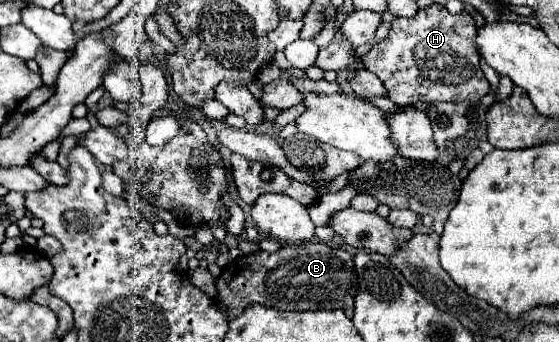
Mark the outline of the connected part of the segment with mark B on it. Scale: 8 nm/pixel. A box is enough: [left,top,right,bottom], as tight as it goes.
[216,242,358,318]

